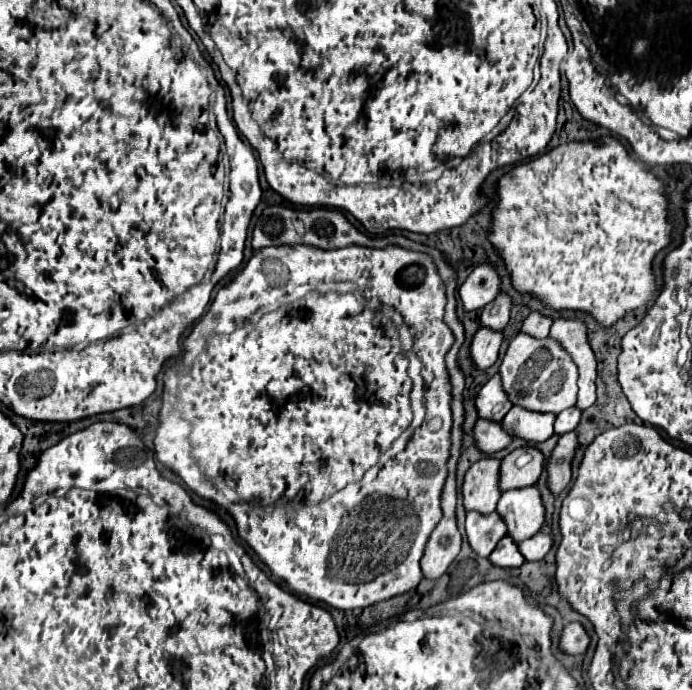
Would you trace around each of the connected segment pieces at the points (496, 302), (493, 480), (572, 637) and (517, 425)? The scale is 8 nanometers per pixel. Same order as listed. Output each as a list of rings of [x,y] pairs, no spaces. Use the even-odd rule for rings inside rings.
[[[499,293],[487,307],[483,307],[481,313],[481,325],[491,329],[503,329],[511,315],[511,297],[509,293]]]
[[[483,457],[469,467],[463,483],[465,509],[477,509],[481,513],[495,511],[501,497],[501,461]]]
[[[569,623],[565,625],[561,633],[561,649],[569,655],[579,655],[589,649],[591,637],[587,635],[585,627],[581,623]]]
[[[519,405],[511,407],[507,417],[503,417],[503,427],[509,433],[515,433],[513,437],[521,437],[525,441],[535,443],[541,443],[553,435],[553,423],[555,423],[553,413],[529,411]]]

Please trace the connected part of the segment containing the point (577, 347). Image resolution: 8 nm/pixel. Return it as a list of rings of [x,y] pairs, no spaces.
[[[559,317],[551,327],[551,337],[557,337],[561,345],[575,357],[579,367],[579,409],[587,409],[595,403],[595,377],[597,377],[597,359],[587,339],[587,323],[579,317]]]

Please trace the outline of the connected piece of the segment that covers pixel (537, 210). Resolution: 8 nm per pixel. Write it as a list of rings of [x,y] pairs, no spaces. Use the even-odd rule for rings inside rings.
[[[605,139],[601,143],[567,143],[567,145],[561,145],[553,151],[547,151],[541,157],[535,157],[527,163],[517,165],[509,175],[501,177],[497,193],[499,193],[499,201],[497,201],[497,207],[493,211],[493,229],[491,229],[489,241],[501,251],[505,265],[511,271],[513,285],[519,291],[537,295],[547,307],[557,309],[557,311],[559,309],[589,311],[601,325],[613,325],[625,313],[643,307],[651,299],[651,293],[655,289],[651,261],[657,255],[657,251],[661,251],[665,245],[669,245],[673,225],[669,225],[667,219],[665,219],[667,217],[667,199],[665,199],[665,193],[663,193],[663,183],[657,177],[653,177],[651,173],[643,171],[639,161],[629,159],[625,147],[619,141]]]

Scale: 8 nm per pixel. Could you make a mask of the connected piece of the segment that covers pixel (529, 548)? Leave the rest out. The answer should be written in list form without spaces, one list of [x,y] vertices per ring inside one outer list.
[[[537,533],[535,537],[521,541],[519,549],[527,561],[541,561],[553,547],[553,537],[545,533]]]

